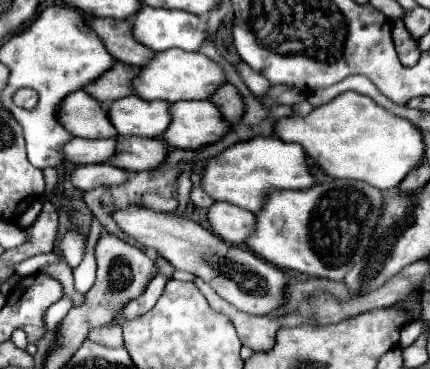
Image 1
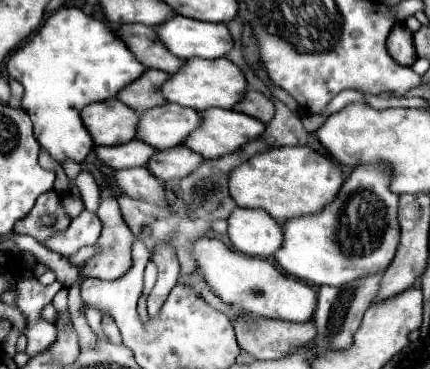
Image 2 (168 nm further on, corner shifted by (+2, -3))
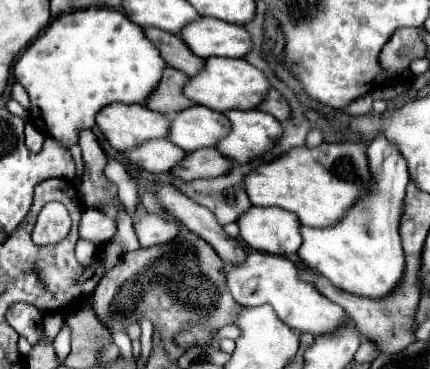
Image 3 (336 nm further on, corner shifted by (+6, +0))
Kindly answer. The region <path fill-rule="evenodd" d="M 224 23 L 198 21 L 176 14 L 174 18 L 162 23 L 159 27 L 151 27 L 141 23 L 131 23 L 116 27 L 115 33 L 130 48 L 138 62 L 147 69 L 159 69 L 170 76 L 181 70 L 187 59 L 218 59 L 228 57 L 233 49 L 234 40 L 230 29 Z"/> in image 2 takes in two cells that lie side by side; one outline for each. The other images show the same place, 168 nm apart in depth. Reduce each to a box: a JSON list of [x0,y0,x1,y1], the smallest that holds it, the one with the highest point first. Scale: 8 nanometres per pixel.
[[156,14,234,59],[115,23,186,76]]

